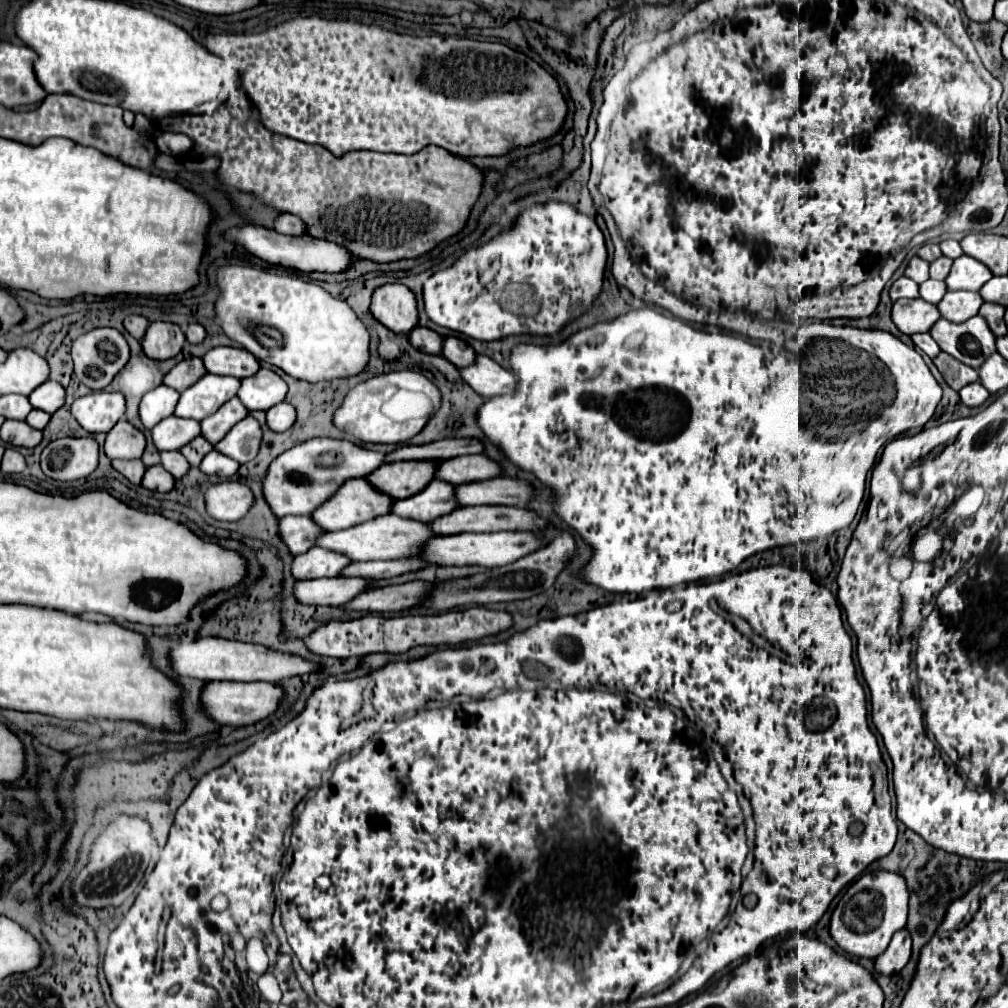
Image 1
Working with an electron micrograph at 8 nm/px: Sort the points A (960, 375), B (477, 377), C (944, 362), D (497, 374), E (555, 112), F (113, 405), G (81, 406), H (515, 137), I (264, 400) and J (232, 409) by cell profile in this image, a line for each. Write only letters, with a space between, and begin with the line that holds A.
A C
B D
E H
F G
I
J

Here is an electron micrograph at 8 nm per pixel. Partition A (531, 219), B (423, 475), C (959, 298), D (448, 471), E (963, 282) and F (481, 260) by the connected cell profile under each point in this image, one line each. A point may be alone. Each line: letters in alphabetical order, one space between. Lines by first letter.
A F
B
C
D
E

